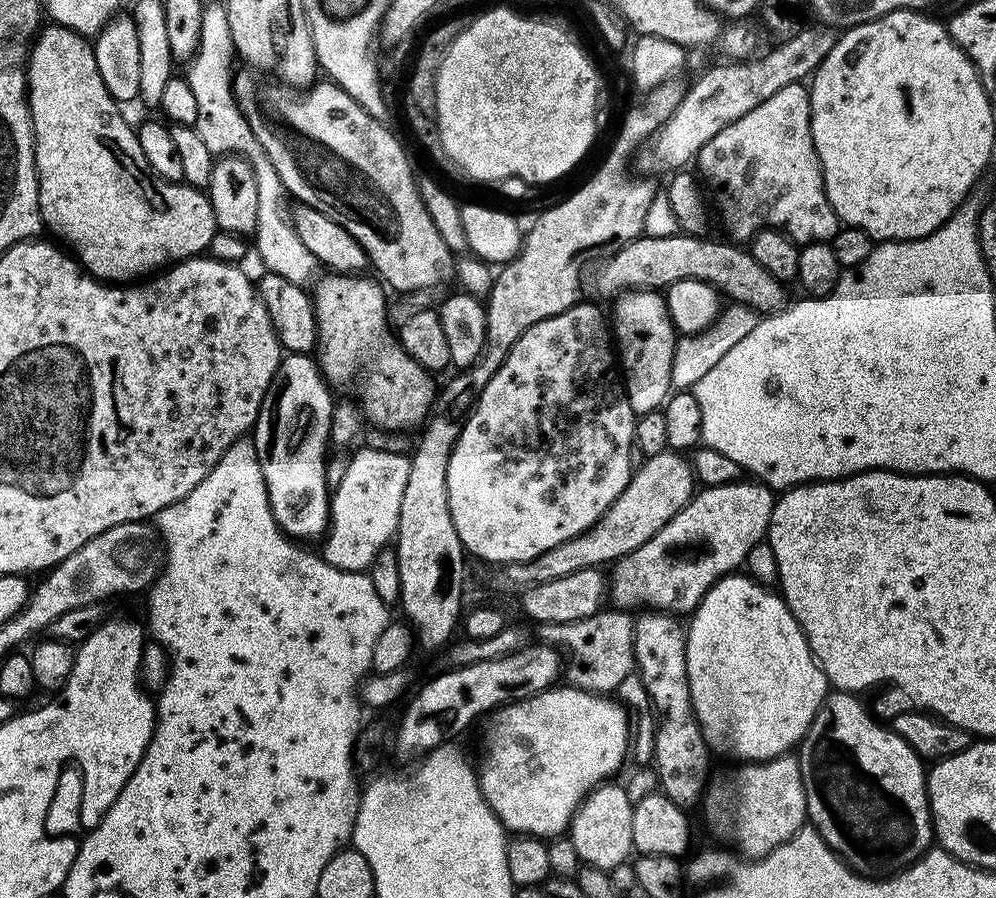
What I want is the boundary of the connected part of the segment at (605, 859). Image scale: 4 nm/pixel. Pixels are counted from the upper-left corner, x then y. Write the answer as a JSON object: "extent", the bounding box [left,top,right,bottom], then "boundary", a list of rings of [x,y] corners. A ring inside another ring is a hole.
{"extent":[568,782,634,872],"boundary":[[[616,782],[602,783],[588,793],[587,798],[572,816],[568,831],[581,863],[611,872],[624,863],[629,855],[630,858],[634,852],[631,833],[633,803],[621,783],[619,785],[612,783]]]}

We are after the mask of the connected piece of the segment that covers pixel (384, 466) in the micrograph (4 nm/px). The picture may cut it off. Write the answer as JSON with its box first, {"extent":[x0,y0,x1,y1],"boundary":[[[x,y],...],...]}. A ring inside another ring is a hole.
{"extent":[320,444,411,571],"boundary":[[[367,444],[349,460],[329,499],[329,523],[320,554],[335,569],[367,571],[380,549],[396,535],[403,491],[410,476],[411,457],[404,452],[378,450]]]}

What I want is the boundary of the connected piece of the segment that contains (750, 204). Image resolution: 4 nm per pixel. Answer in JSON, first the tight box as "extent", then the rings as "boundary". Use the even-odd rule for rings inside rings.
{"extent":[694,83,842,246],"boundary":[[[803,83],[782,86],[778,94],[754,106],[750,114],[742,114],[742,118],[738,118],[738,122],[730,122],[726,130],[718,130],[718,134],[714,134],[714,138],[702,146],[694,164],[700,167],[698,176],[706,188],[708,183],[707,191],[716,192],[720,224],[733,236],[729,236],[733,241],[748,242],[755,232],[763,228],[779,228],[801,246],[827,244],[842,226],[826,198],[822,166],[812,137],[812,98]]]}

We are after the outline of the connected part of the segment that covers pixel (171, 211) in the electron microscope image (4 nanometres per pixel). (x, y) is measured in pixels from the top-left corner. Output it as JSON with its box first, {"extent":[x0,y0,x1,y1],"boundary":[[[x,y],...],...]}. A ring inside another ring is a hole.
{"extent":[26,22,219,282],"boundary":[[[55,22],[49,25],[49,28],[48,25],[41,27],[36,39],[32,41],[26,69],[28,109],[32,119],[32,141],[36,159],[36,177],[40,187],[40,218],[43,227],[47,231],[49,228],[57,236],[55,239],[70,249],[71,255],[80,261],[80,267],[85,272],[101,282],[136,282],[165,266],[171,266],[181,260],[191,260],[194,256],[207,253],[211,249],[214,234],[219,231],[212,203],[208,201],[207,195],[201,189],[191,188],[186,183],[172,184],[154,175],[152,167],[146,162],[146,154],[142,154],[142,146],[136,137],[136,128],[124,121],[124,116],[120,113],[121,105],[110,94],[110,90],[106,90],[106,82],[102,82],[102,74],[98,74],[96,50],[90,43],[89,37],[79,36],[74,30]]]}

